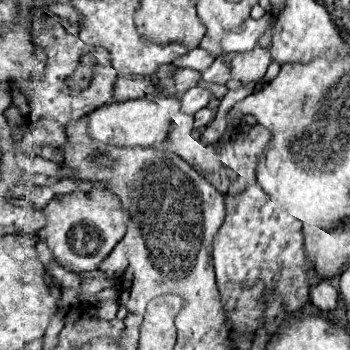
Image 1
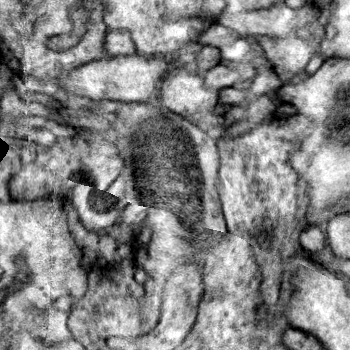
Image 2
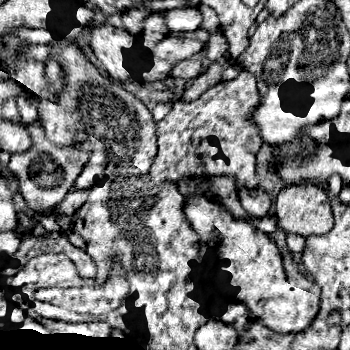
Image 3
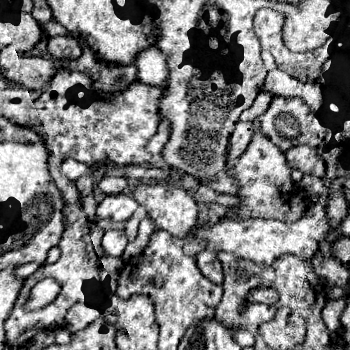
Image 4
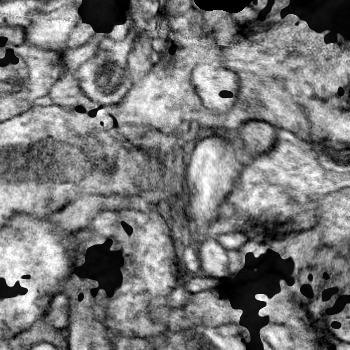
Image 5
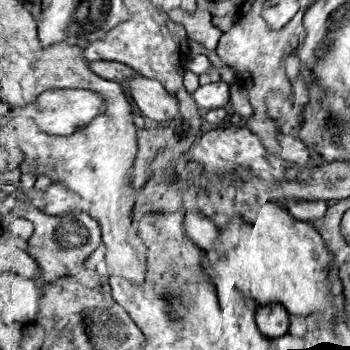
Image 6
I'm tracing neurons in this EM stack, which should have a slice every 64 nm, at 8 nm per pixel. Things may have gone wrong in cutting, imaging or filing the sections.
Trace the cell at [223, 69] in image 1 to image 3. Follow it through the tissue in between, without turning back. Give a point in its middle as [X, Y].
[184, 19]

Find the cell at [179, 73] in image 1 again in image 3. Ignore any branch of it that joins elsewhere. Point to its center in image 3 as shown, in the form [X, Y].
[155, 29]

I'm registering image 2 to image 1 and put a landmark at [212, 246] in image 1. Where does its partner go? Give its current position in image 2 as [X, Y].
[216, 191]

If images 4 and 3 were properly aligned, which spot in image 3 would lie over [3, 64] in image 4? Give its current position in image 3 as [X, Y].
[325, 211]

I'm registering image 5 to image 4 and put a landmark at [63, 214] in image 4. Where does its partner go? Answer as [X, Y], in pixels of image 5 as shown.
[195, 320]

